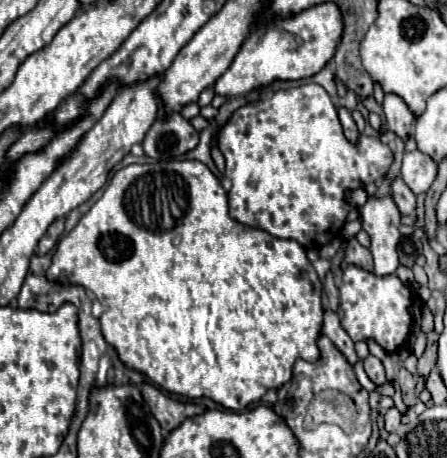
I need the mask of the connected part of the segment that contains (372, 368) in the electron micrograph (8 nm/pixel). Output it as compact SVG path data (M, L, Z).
M369 355L363 363L365 363L365 373L367 373L367 377L369 377L375 385L381 385L381 383L385 383L385 381L387 381L387 379L385 379L383 363L381 363L377 357Z

